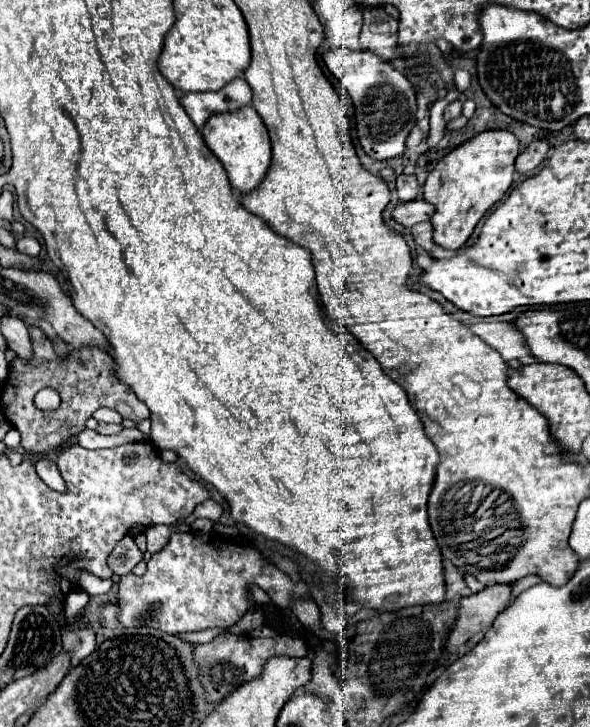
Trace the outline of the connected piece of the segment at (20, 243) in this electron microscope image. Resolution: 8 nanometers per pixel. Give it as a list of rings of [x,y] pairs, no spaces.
[[[21,237],[21,239],[17,239],[15,247],[17,247],[17,251],[19,251],[19,253],[31,255],[31,257],[37,257],[37,255],[39,255],[39,251],[41,251],[39,241],[37,241],[37,239],[33,239],[33,237]]]

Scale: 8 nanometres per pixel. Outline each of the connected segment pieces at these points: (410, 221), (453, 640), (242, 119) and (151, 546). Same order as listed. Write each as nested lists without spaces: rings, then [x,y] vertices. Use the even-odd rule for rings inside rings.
[[[415,199],[411,203],[401,203],[393,209],[391,217],[401,223],[403,227],[413,227],[415,223],[421,223],[421,221],[429,221],[431,215],[435,213],[433,205],[429,205],[427,201],[423,199]]]
[[[491,585],[483,591],[469,595],[459,605],[457,621],[443,643],[449,653],[457,653],[475,633],[487,629],[495,617],[509,605],[511,585]]]
[[[247,105],[245,109],[237,109],[233,113],[213,113],[209,121],[203,125],[201,135],[205,145],[223,163],[227,177],[235,189],[245,193],[259,185],[259,181],[265,177],[271,165],[271,141],[265,123],[253,107]]]
[[[155,525],[155,527],[149,527],[145,531],[145,537],[147,537],[147,551],[149,553],[157,553],[171,537],[173,533],[173,527],[169,525]]]

